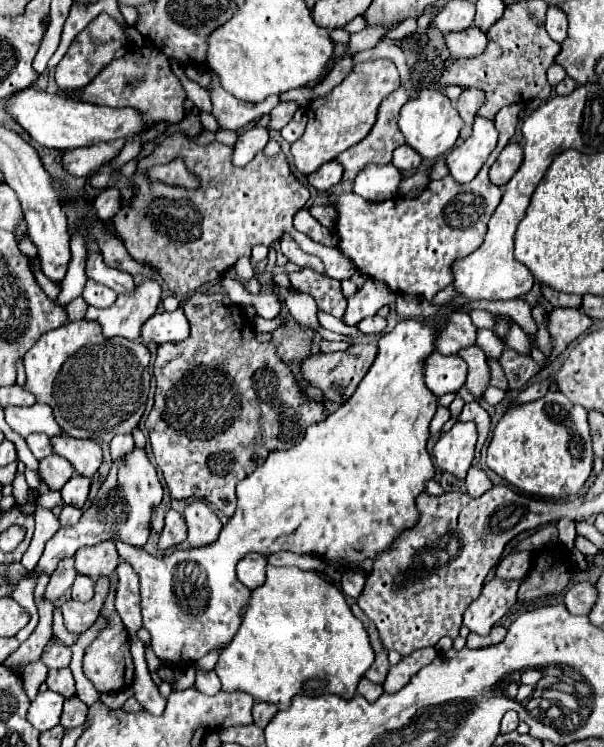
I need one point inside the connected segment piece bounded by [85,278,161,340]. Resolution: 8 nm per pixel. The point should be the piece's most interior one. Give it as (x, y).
(125, 318)

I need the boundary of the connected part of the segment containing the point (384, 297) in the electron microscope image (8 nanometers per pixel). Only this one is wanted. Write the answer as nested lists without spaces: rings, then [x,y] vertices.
[[[367,278],[363,288],[359,288],[353,296],[347,298],[347,312],[345,312],[345,324],[355,326],[367,316],[375,316],[377,310],[385,304],[395,302],[395,294],[387,288],[387,284],[379,280]]]

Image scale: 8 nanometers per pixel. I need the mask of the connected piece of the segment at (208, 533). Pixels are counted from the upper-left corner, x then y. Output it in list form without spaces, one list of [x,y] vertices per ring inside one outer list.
[[[197,500],[197,502],[189,504],[183,514],[185,514],[187,528],[189,528],[189,538],[187,540],[193,548],[211,544],[219,536],[221,522],[205,502]]]

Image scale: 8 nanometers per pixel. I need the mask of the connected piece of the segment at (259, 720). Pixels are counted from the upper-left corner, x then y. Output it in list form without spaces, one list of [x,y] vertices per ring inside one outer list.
[[[257,702],[253,706],[253,718],[255,718],[255,724],[259,728],[265,728],[265,724],[271,722],[271,718],[277,714],[277,706],[275,704],[267,704],[267,702]]]

